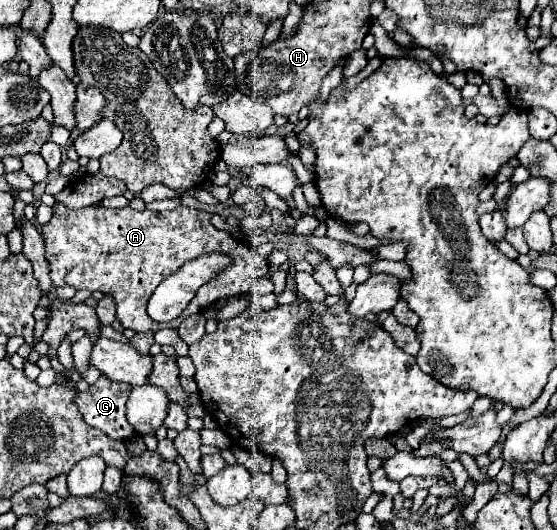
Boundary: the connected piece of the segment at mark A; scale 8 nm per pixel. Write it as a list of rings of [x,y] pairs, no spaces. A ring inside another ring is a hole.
[[[56,203],[54,205],[54,217],[50,223],[42,227],[42,237],[46,243],[46,259],[50,263],[50,277],[52,283],[58,287],[70,285],[74,289],[88,289],[88,291],[102,291],[104,295],[112,295],[116,299],[118,307],[118,319],[126,329],[134,331],[158,331],[164,327],[178,327],[188,315],[204,311],[208,305],[216,303],[218,299],[230,299],[230,297],[240,297],[246,293],[246,283],[258,281],[268,273],[268,263],[266,259],[260,259],[254,247],[248,247],[248,243],[234,239],[230,233],[216,229],[210,223],[210,213],[190,209],[190,207],[178,207],[174,211],[162,211],[162,213],[152,213],[152,211],[136,211],[132,207],[122,207],[122,209],[108,209],[108,207],[84,207],[78,211],[66,209],[64,205]],[[208,253],[224,253],[232,259],[232,263],[222,269],[216,277],[212,277],[206,285],[198,289],[194,299],[188,303],[188,307],[182,311],[180,317],[168,323],[156,323],[148,317],[146,313],[146,303],[150,295],[154,293],[156,285],[160,285],[166,277],[172,275],[172,271],[180,269],[180,265],[192,261],[194,257],[202,257]]]

